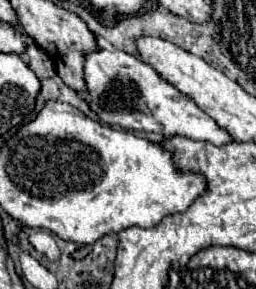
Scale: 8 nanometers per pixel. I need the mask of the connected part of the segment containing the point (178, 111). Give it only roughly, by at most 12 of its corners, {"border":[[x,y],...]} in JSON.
{"border":[[125,51],[85,55],[107,125],[225,145],[207,113]]}

